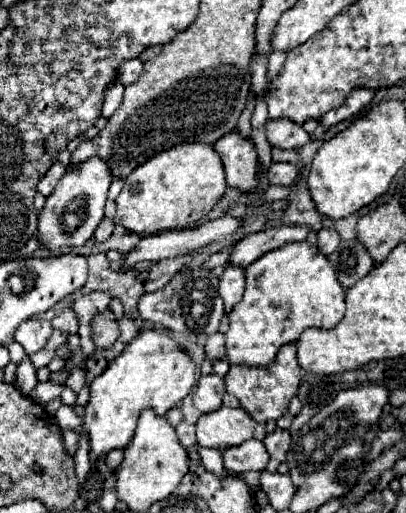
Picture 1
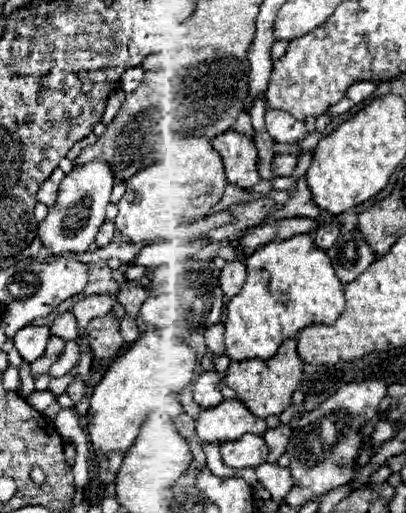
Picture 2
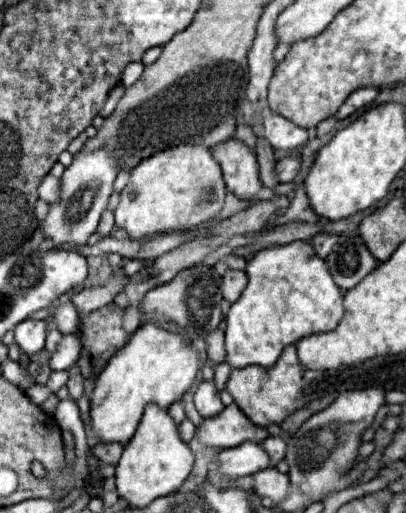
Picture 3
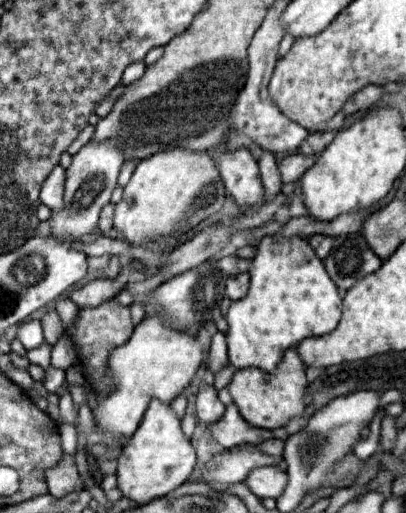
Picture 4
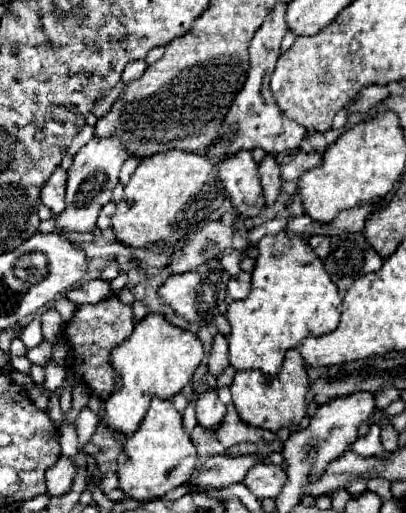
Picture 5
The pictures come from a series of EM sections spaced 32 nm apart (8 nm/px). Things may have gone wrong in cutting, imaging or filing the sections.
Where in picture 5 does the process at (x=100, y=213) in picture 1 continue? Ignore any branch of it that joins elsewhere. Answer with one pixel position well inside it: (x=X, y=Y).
(x=96, y=170)

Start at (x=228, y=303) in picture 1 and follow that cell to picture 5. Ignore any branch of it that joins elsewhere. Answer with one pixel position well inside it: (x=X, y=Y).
(x=238, y=288)

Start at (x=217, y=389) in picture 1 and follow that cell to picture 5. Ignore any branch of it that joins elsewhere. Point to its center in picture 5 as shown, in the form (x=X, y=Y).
(x=210, y=410)

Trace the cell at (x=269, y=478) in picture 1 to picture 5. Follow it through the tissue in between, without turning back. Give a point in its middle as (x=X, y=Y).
(x=267, y=480)

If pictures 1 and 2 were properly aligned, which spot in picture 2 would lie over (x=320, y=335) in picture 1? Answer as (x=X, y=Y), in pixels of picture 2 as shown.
(x=320, y=328)

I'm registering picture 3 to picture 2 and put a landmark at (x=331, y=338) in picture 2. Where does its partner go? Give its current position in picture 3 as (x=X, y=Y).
(x=331, y=345)

